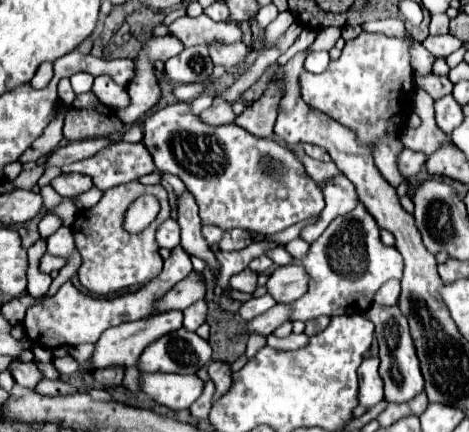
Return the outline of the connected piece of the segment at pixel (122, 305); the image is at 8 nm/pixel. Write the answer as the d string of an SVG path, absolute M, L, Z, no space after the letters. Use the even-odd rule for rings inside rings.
M178 245L172 249L170 257L164 259L164 271L150 281L148 285L144 285L140 291L136 293L126 293L114 299L96 299L90 295L80 293L72 281L66 281L58 293L54 297L48 297L42 305L30 307L26 311L26 317L22 321L24 329L26 329L26 337L34 343L34 345L42 345L48 349L56 349L62 345L80 345L80 343L96 343L98 337L116 325L122 325L126 321L138 321L144 319L150 311L152 305L158 297L162 297L166 291L170 291L176 283L184 279L192 269L190 263L190 255Z

